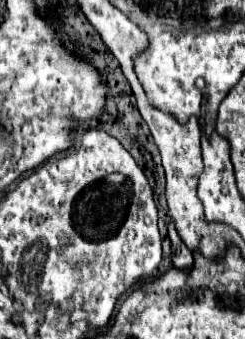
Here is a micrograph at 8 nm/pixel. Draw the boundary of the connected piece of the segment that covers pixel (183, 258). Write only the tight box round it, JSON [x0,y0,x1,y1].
[169,224,193,270]

